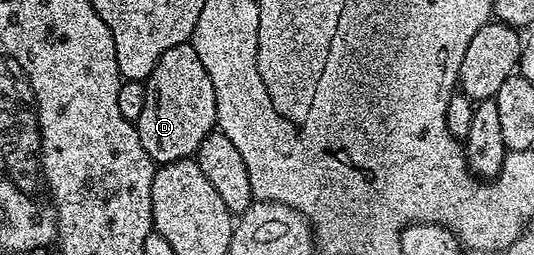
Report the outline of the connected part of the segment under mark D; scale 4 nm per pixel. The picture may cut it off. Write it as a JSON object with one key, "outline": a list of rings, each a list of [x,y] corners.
{"outline":[[[188,42],[173,46],[173,50],[165,50],[165,54],[157,58],[157,66],[153,66],[153,74],[143,81],[143,89],[145,106],[141,109],[141,118],[134,121],[134,125],[141,138],[141,146],[145,146],[145,154],[149,154],[149,158],[159,166],[194,157],[206,136],[216,131],[217,94],[213,94],[213,78],[209,78],[205,66],[201,66],[201,58],[197,58],[193,45]]]}

